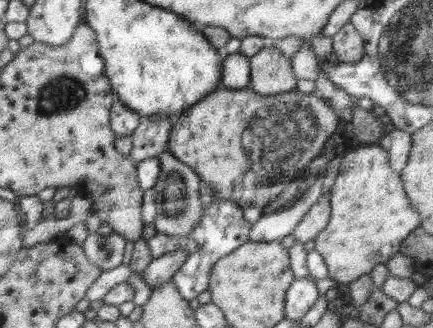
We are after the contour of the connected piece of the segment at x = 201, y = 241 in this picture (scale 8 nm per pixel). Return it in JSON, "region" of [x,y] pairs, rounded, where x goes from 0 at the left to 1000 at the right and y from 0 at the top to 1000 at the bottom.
{"region":[[[492,613],[483,628],[471,634],[457,680],[430,716],[393,716],[386,710],[358,710],[342,726],[339,744],[344,771],[353,790],[404,768],[411,756],[425,756],[432,768],[430,799],[423,811],[400,835],[395,854],[404,863],[413,899],[436,921],[455,912],[455,902],[469,887],[483,884],[483,854],[487,848],[487,823],[503,799],[506,787],[515,787],[524,774],[533,774],[538,762],[552,756],[573,735],[575,704],[582,683],[561,662],[561,640],[533,613]]]}

